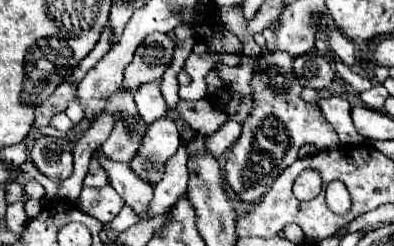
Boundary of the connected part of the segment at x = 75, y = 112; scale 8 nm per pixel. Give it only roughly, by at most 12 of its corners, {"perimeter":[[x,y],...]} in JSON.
{"perimeter":[[76,96],[66,114],[74,124],[84,118],[84,108],[80,106],[80,98]]}

